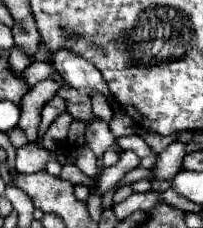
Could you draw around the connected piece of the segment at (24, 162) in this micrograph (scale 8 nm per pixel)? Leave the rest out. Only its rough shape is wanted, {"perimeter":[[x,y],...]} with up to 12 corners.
{"perimeter":[[26,144],[16,152],[16,170],[44,170],[50,150]]}

